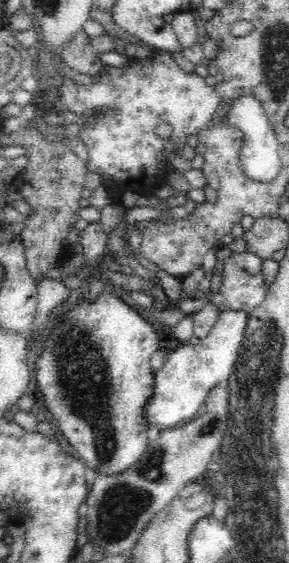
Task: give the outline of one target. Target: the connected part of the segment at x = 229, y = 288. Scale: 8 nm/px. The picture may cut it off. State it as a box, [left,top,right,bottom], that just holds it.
[219,252,268,312]

